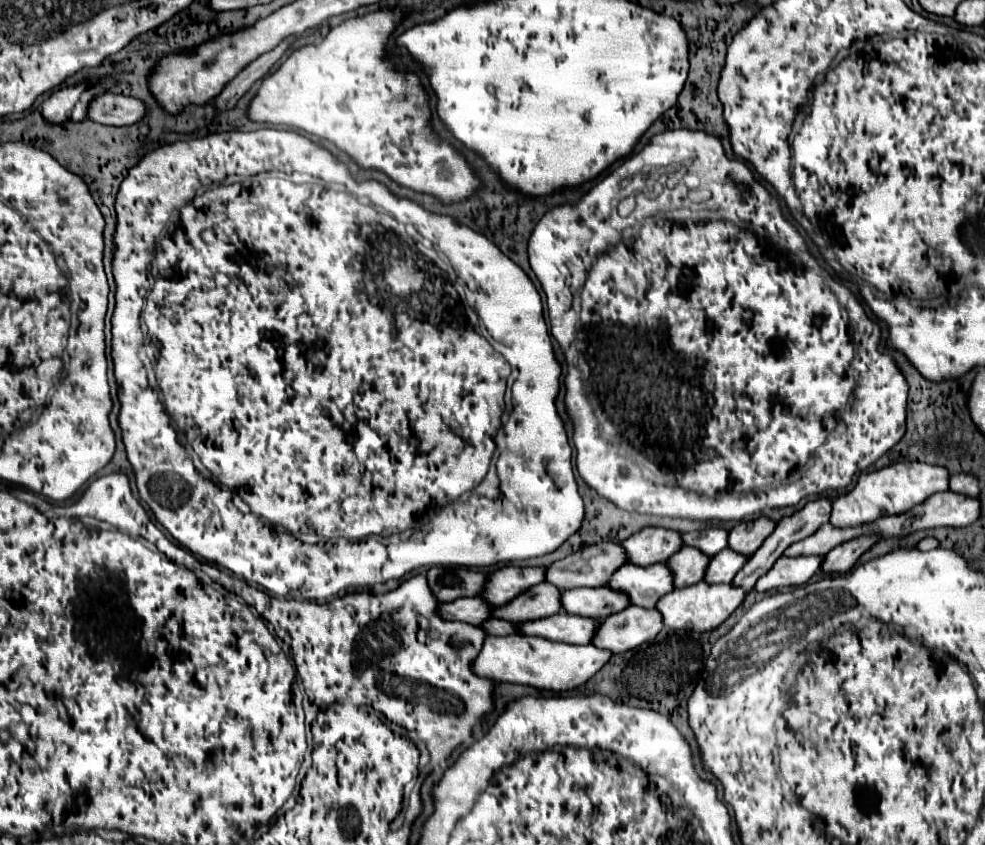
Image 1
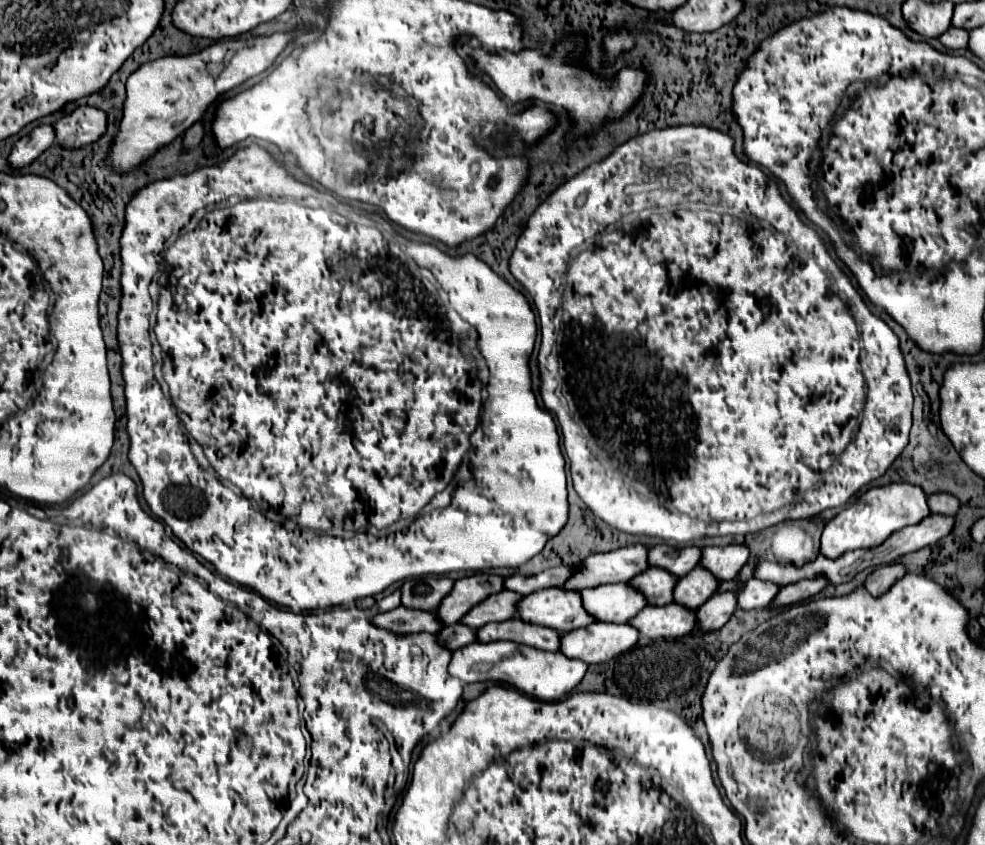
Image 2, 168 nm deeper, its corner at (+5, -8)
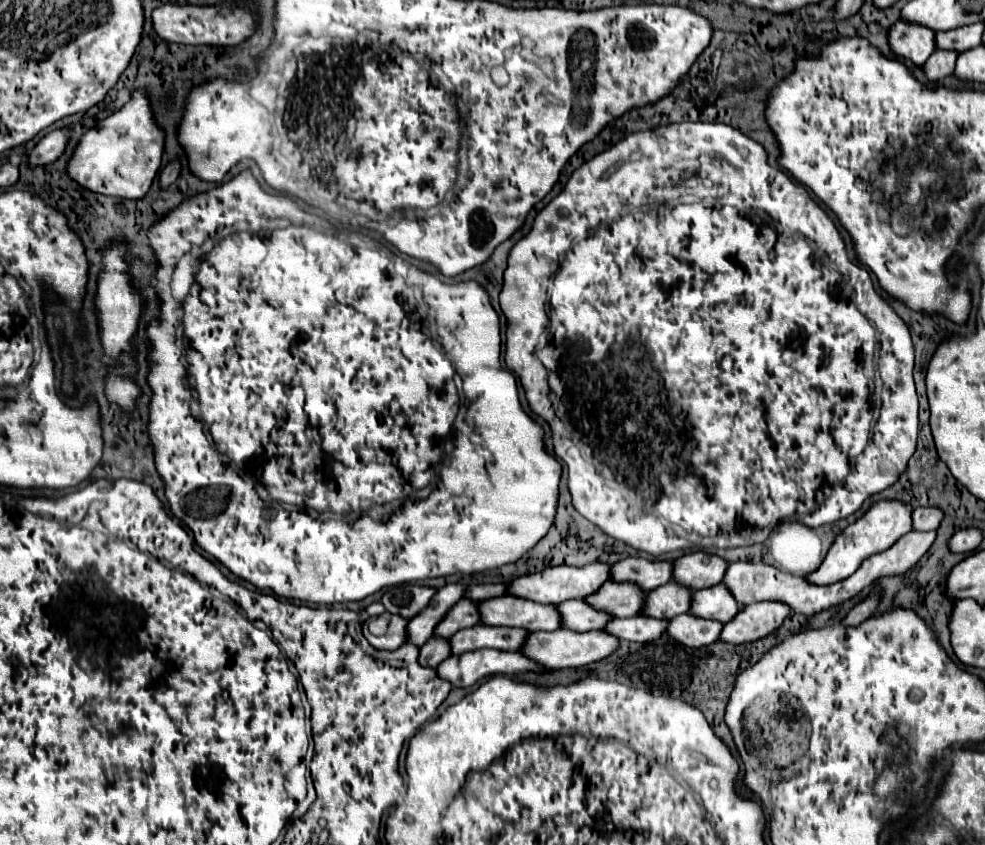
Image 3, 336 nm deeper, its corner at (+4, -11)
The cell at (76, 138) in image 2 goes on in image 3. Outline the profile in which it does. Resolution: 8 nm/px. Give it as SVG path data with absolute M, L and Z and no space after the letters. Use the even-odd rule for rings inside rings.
M55 130L55 132L47 134L31 150L31 154L27 158L29 166L47 166L47 164L55 162L63 154L65 144L67 144L67 130Z

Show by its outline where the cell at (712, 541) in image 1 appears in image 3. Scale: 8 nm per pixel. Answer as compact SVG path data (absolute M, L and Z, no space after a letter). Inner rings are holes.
M625 558L611 566L609 580L629 582L629 584L639 586L643 592L649 592L669 582L669 564L671 562L663 562L663 560Z

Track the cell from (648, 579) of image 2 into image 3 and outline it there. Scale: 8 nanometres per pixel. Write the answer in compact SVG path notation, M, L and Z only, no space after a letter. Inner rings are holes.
M601 584L597 592L585 598L585 602L601 610L613 618L629 618L639 614L641 598L645 598L645 592L637 592L637 588L629 588L629 584Z

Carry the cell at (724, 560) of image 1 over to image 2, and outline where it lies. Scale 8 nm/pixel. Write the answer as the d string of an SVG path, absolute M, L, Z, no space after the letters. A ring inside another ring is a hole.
M696 567L678 581L674 589L674 601L680 601L680 605L688 605L690 609L698 609L718 591L718 587L720 579L716 579L708 569Z

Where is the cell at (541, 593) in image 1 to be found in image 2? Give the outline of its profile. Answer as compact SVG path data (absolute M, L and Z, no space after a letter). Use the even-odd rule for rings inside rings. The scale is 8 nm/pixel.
M500 591L492 597L488 597L486 601L482 601L480 605L476 605L476 609L472 609L468 615L464 615L464 623L472 625L472 629L480 629L482 625L494 623L494 621L508 621L518 617L518 603L522 601L520 593L512 593L512 591Z

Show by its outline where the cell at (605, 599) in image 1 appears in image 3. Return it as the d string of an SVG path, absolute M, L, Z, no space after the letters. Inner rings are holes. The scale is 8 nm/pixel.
M497 596L477 604L481 624L487 626L517 626L527 632L557 630L561 628L561 616L555 606L533 604L529 600L517 600L515 596Z

